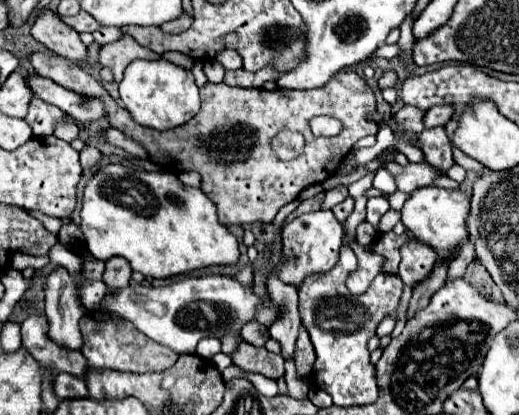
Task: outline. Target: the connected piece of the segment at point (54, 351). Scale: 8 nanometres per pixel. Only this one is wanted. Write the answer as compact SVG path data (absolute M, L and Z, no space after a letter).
M31 315L29 319L25 319L21 323L23 347L29 351L29 355L43 369L83 375L87 371L87 361L81 355L81 351L71 351L67 347L59 347L55 341L49 339L47 331L49 331L49 323L47 323L45 315Z

